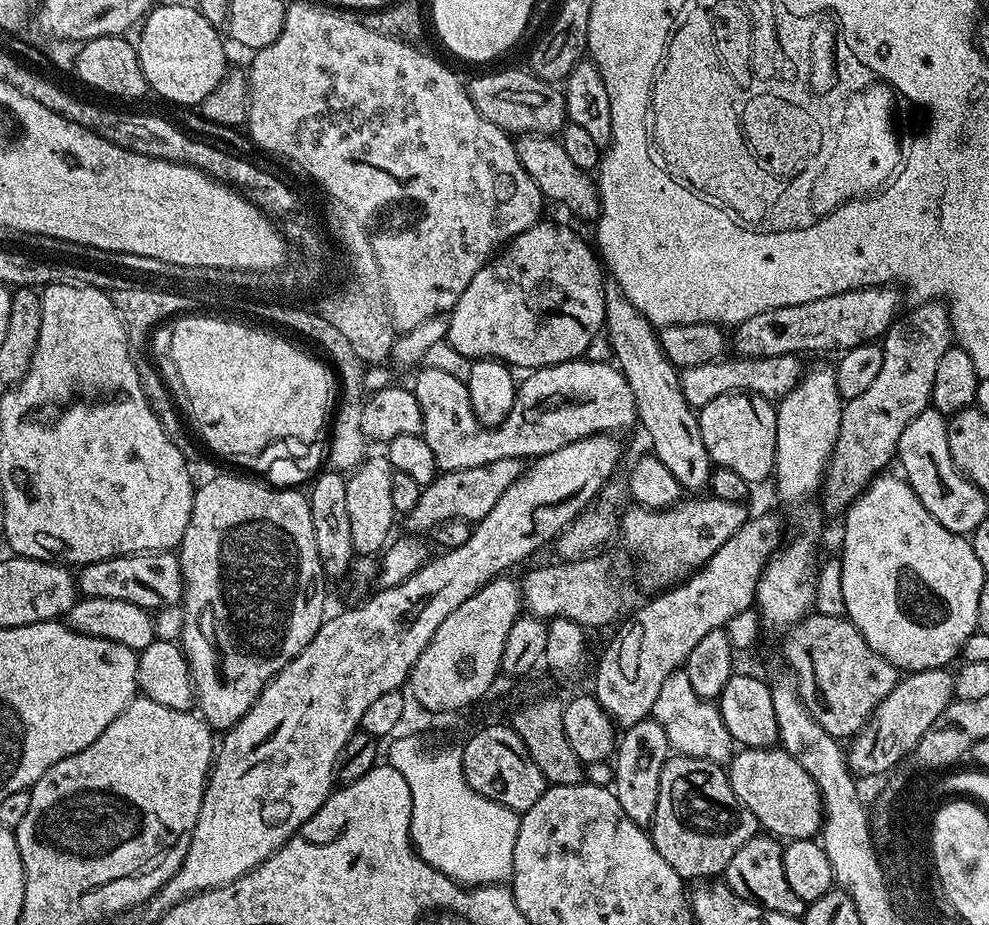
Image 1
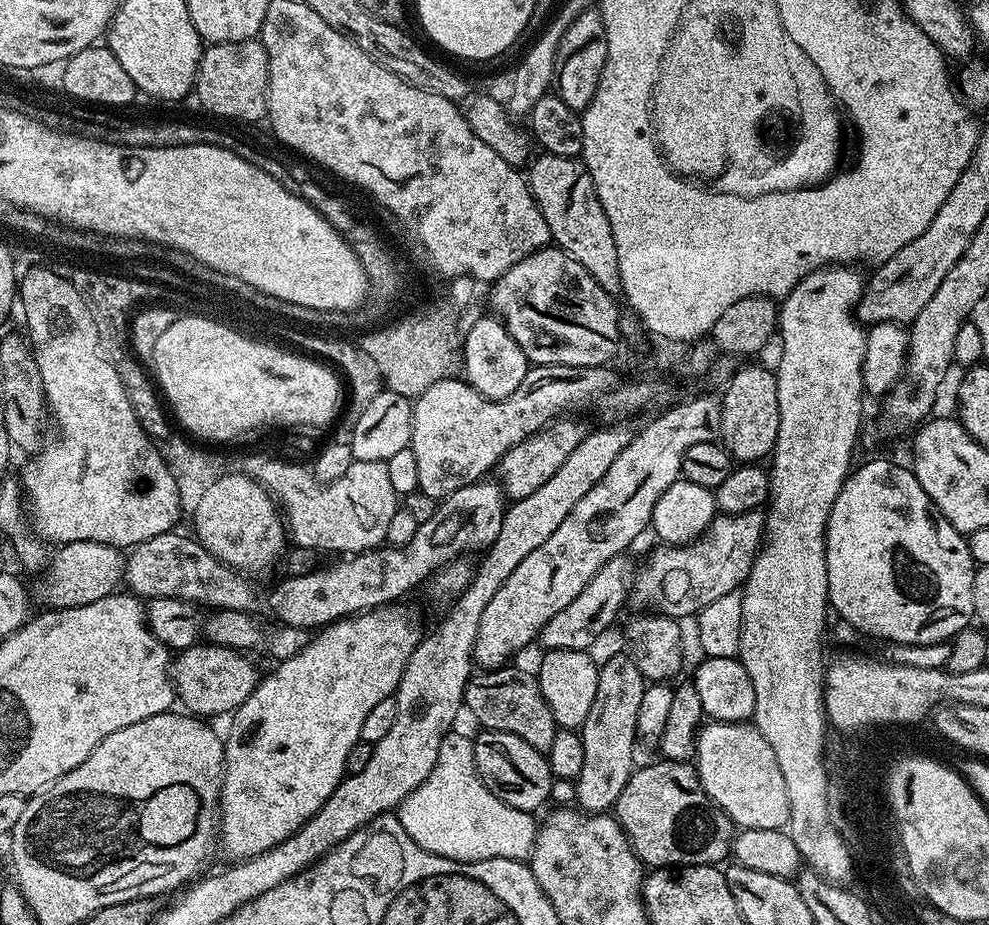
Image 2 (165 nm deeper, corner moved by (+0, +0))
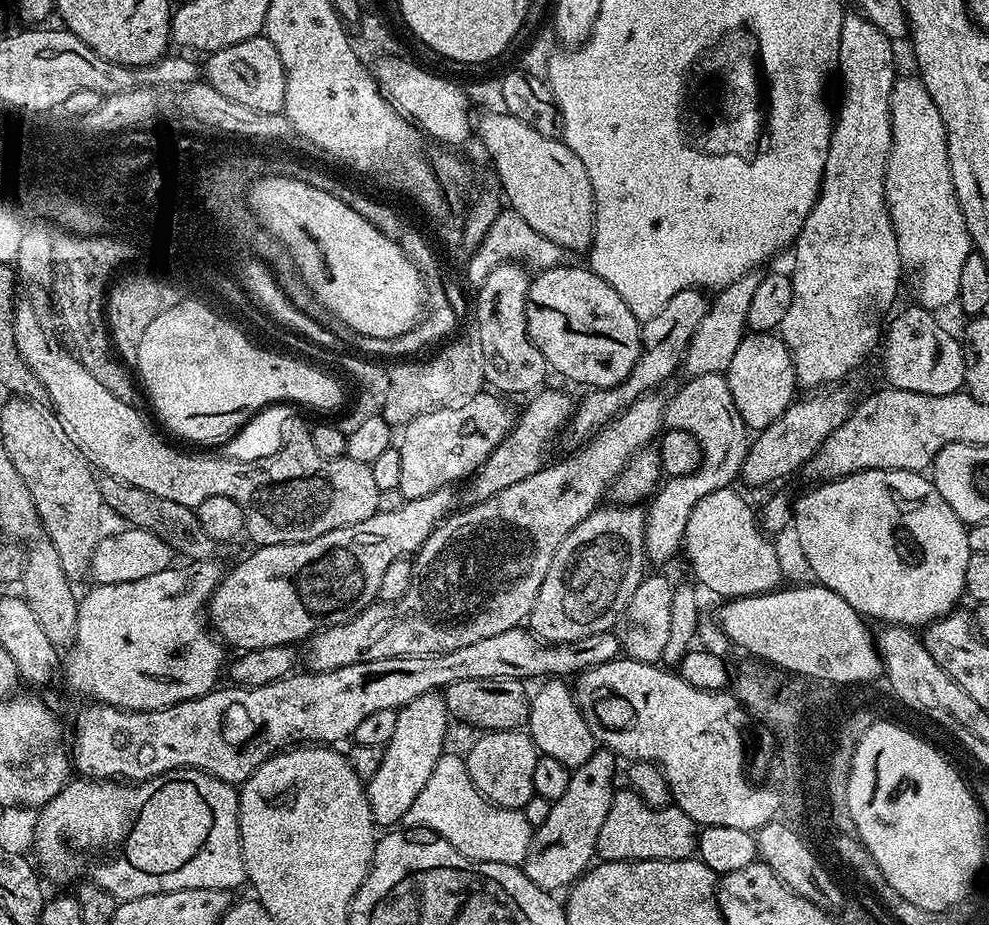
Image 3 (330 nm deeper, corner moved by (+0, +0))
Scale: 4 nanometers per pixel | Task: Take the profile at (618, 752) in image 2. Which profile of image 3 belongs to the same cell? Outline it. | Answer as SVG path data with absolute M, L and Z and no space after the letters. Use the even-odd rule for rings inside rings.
M597 750L584 765L571 769L572 777L570 786L566 786L566 794L551 801L549 817L532 833L532 845L522 865L530 882L549 890L567 889L588 871L596 856L598 830L602 830L606 810L610 810L616 763L616 753Z

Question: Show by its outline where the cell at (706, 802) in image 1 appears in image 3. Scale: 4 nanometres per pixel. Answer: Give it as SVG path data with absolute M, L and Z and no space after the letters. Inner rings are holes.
M631 788L613 791L610 810L606 810L606 819L602 821L602 830L598 830L596 856L601 861L609 860L690 860L697 855L696 847L700 841L700 828L686 814L675 806L651 808L647 802Z

